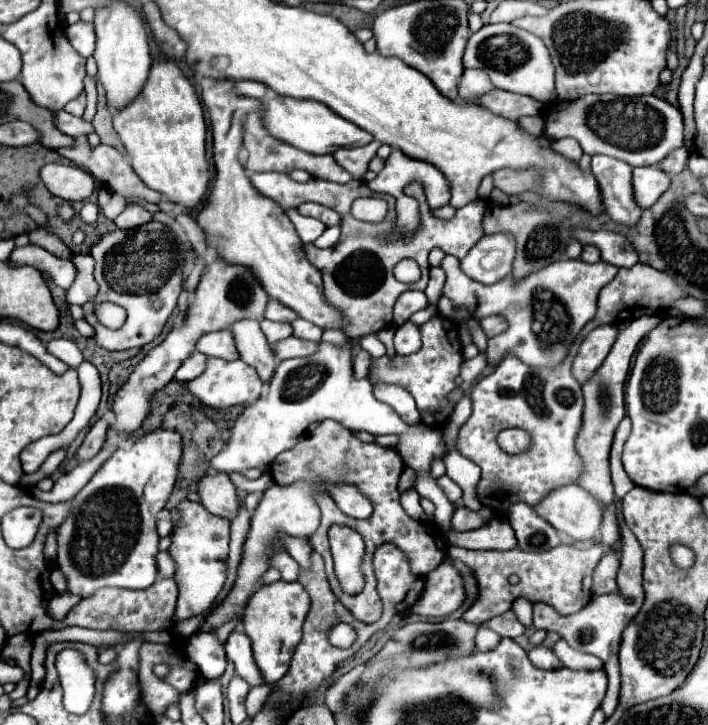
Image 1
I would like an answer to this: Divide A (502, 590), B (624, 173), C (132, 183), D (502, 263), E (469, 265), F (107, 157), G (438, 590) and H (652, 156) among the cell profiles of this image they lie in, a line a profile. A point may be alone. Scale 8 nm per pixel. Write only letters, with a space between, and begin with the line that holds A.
A
B
C F
D E
G
H

